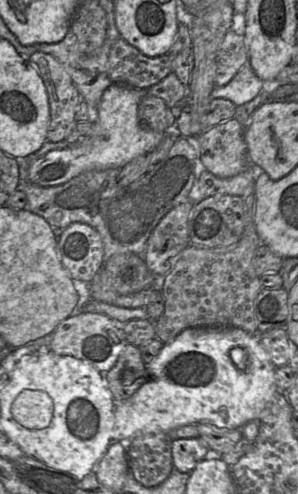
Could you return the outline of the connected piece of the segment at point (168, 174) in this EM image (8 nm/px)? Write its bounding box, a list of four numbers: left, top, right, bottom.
[16,136,264,263]

